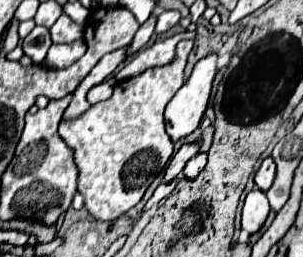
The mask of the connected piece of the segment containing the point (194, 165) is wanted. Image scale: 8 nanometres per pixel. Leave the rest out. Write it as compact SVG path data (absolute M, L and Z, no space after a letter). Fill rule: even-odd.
M196 154L194 158L188 160L188 164L184 166L182 174L184 174L186 180L192 180L192 178L196 178L202 172L204 166L206 166L206 154Z

